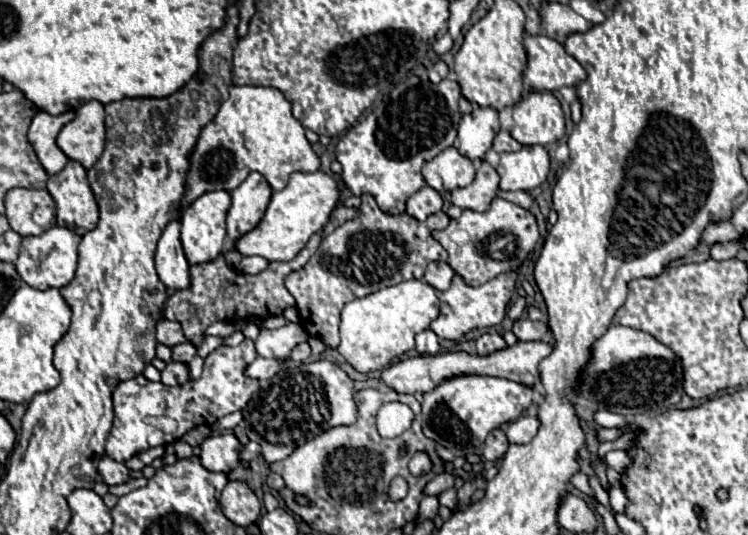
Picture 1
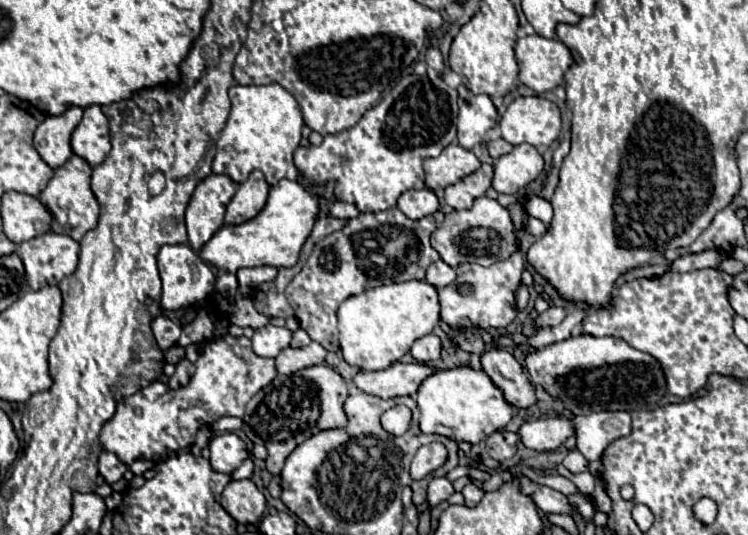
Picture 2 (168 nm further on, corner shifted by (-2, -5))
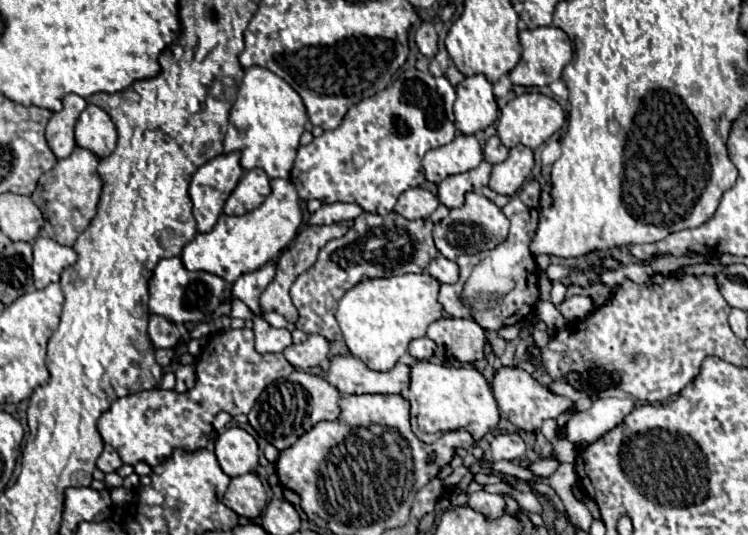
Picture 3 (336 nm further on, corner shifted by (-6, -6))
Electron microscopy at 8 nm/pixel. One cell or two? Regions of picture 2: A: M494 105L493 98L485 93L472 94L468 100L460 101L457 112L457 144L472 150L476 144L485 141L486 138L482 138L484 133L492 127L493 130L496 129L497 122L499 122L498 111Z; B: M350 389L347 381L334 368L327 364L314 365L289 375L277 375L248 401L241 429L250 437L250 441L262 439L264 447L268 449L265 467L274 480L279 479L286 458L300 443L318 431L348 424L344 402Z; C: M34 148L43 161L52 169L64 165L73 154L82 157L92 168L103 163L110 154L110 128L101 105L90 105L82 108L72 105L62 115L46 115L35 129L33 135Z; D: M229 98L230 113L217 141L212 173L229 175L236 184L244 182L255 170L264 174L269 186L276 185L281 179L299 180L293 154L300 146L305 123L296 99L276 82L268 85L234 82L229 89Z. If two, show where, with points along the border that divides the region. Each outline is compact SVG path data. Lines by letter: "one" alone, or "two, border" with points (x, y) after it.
A: one
B: one
C: two, border (83, 108), (81, 118), (70, 135), (70, 145), (73, 153)
D: one

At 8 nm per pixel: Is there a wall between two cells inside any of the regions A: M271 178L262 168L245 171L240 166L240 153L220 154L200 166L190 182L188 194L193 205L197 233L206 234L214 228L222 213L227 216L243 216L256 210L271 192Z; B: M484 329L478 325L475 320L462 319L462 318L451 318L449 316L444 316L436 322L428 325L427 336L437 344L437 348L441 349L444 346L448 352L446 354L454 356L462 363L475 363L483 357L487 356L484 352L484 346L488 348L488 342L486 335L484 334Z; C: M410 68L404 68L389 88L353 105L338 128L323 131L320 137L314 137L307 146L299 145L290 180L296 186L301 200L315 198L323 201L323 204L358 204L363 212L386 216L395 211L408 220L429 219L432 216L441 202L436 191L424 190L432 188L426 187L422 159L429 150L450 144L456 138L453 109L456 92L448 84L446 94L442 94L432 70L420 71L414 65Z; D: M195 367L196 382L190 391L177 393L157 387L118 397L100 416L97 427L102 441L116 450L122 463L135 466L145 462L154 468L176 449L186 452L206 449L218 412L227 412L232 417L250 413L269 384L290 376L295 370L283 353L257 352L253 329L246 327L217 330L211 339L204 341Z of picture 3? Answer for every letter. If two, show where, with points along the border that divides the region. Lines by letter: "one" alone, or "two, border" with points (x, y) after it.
A: two, border (245, 171), (225, 200), (222, 208), (223, 212)
B: one
C: two, border (425, 186), (421, 185), (406, 189), (395, 201), (394, 210)
D: one

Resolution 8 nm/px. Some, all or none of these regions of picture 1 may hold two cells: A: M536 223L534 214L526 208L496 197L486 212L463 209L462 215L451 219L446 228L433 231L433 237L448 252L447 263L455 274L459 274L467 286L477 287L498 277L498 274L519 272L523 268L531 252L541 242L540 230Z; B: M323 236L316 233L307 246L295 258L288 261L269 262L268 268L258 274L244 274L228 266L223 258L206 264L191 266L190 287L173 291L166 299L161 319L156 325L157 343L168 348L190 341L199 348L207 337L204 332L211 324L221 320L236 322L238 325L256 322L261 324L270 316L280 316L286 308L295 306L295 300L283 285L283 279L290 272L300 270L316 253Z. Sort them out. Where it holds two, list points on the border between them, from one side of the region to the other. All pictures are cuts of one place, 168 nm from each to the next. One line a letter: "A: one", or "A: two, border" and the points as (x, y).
A: one
B: two, border (161, 317), (175, 320), (181, 326), (187, 340)

